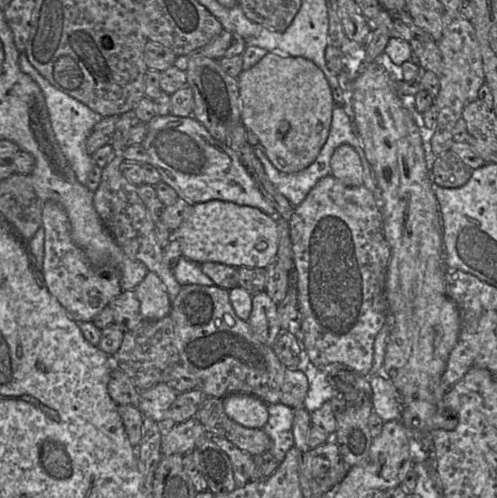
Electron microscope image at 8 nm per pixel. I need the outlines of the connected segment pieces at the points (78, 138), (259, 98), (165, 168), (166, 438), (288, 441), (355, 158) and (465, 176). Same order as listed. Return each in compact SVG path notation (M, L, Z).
M25 52L20 53L19 67L22 72L29 75L41 88L49 114L49 119L59 147L67 158L77 180L85 185L88 174L91 171L94 161L86 150L86 140L94 130L94 126L103 117L101 114L91 110L87 105L68 94L55 88L45 79L29 62Z
M268 52L258 63L237 77L241 123L253 132L270 162L279 171L295 173L307 168L319 155L329 135L334 101L322 70L304 57Z
M155 115L147 122L147 128L141 145L150 157L150 164L159 171L162 181L171 186L178 197L191 205L210 200L229 201L256 207L277 217L275 208L265 199L233 149L214 139L193 115Z
M196 417L180 422L169 423L164 428L161 452L163 456L191 453L198 442L207 437L204 426Z
M280 402L276 404L269 404L268 413L268 421L262 429L271 439L271 447L269 452L279 463L281 463L284 460L288 450L294 446L293 419L295 409L292 409L291 407Z
M349 144L335 149L330 159L331 175L346 186L363 185L363 167L356 150Z
M451 150L436 156L431 172L436 185L444 188L458 188L471 178L473 169L466 165Z

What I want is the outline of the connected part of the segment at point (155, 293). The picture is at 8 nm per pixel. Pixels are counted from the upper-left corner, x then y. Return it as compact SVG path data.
M148 271L134 291L144 320L158 320L170 313L171 301L166 287L155 272Z

